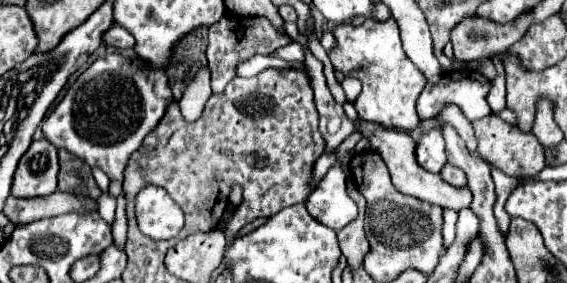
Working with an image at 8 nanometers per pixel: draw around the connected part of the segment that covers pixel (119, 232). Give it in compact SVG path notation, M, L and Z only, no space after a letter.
M124 192L118 196L118 208L116 208L114 224L112 224L112 236L114 236L114 244L120 244L120 246L126 244L126 198L124 198Z

